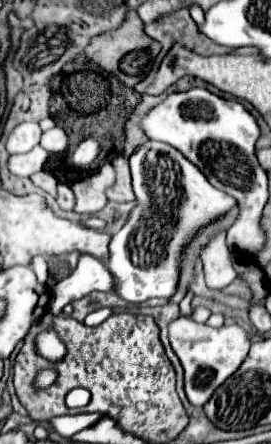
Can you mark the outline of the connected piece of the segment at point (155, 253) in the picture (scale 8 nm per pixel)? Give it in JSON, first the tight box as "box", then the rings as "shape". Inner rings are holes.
{"box":[105,141,235,303],"shape":[[[145,141],[137,147],[129,157],[129,165],[133,191],[139,203],[133,209],[131,223],[113,235],[105,267],[115,279],[113,291],[127,303],[147,301],[151,297],[169,299],[177,287],[183,245],[193,237],[199,225],[205,225],[235,207],[235,199],[215,189],[191,161],[175,147],[161,141]]]}

